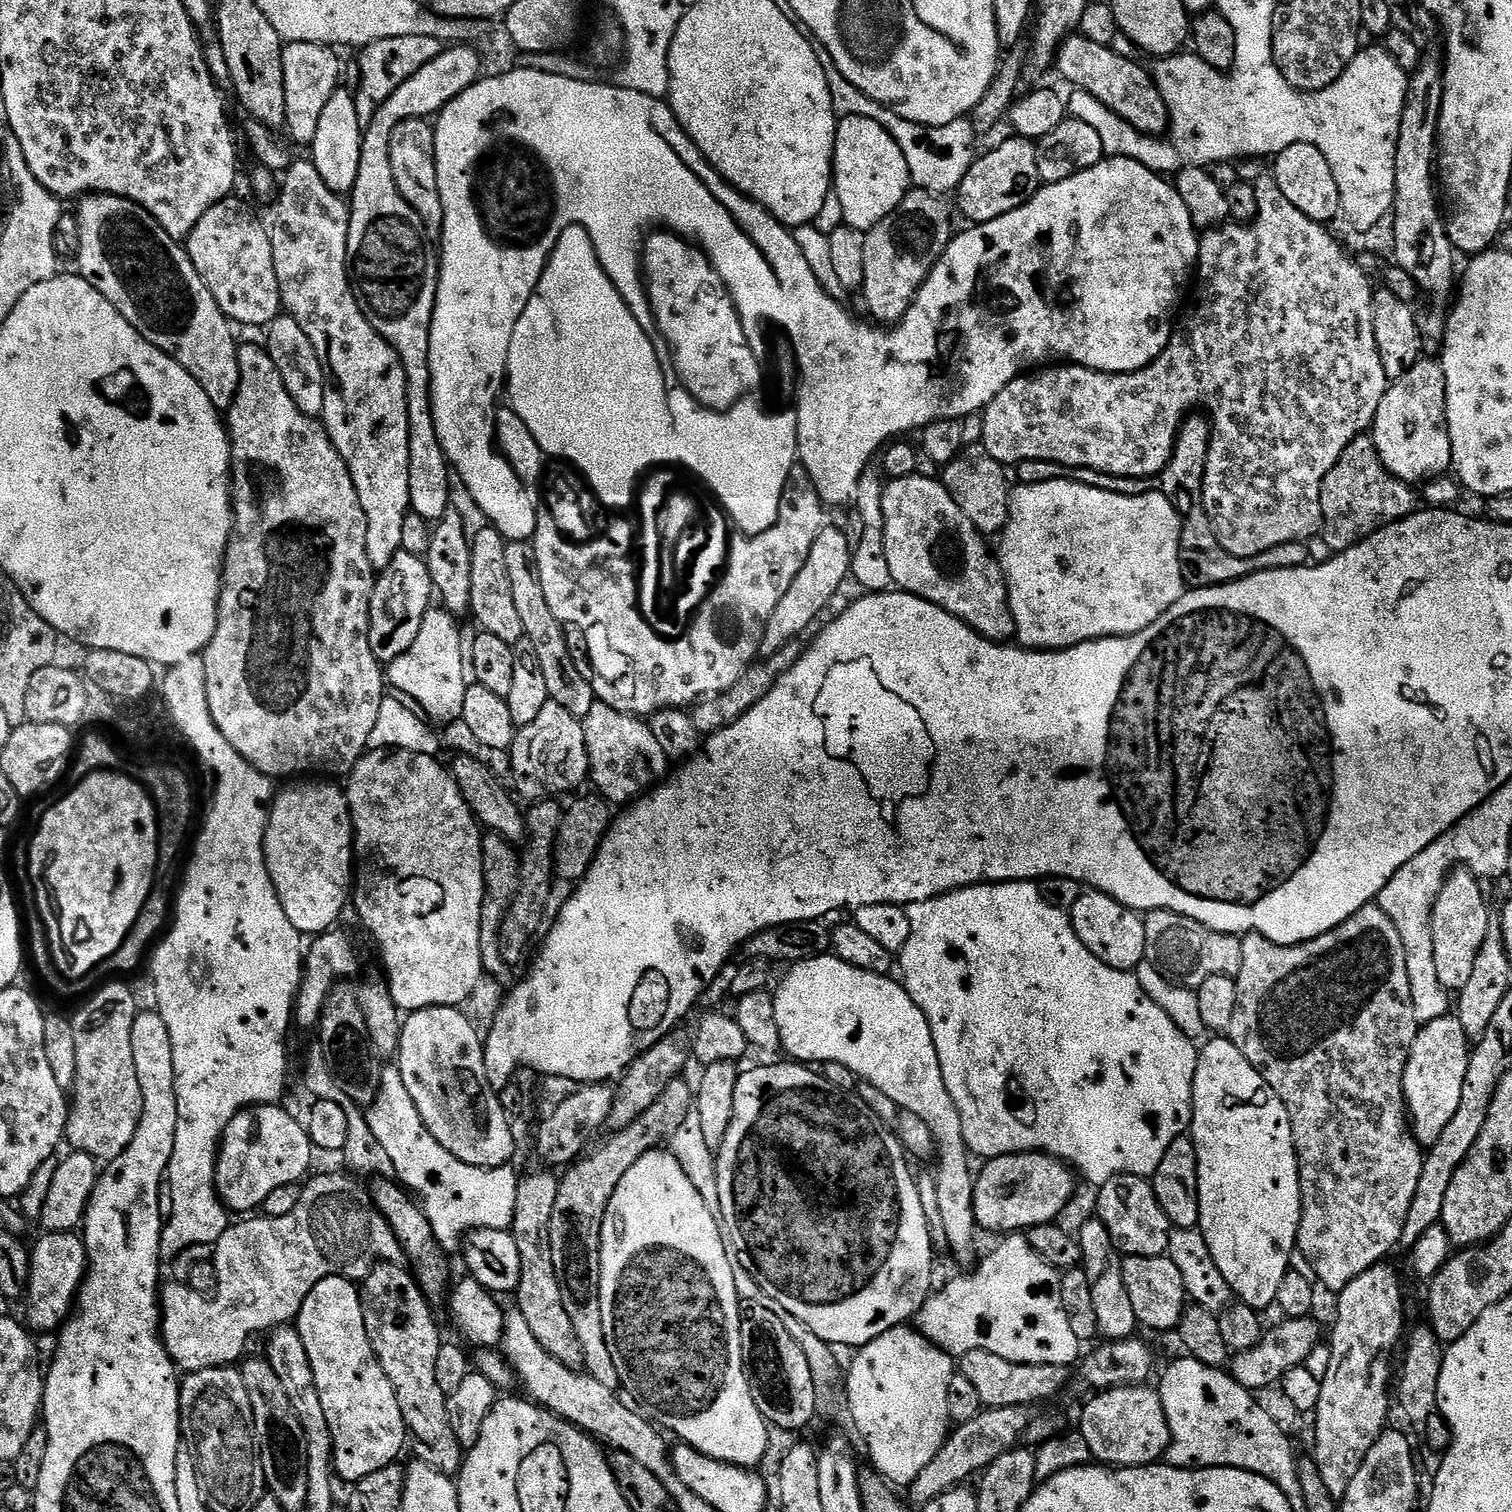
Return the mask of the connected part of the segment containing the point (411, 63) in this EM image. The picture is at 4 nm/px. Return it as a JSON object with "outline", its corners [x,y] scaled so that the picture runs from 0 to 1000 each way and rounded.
{"outline":[[[266,24],[245,28],[237,37],[238,56],[234,62],[238,85],[243,85],[247,75],[255,66],[272,50],[282,42],[286,41],[294,32],[294,29],[286,24]]]}

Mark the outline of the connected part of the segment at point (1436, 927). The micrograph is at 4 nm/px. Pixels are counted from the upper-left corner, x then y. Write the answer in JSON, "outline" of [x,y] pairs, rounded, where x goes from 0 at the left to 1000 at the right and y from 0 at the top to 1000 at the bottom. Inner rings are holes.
{"outline":[[[962,575],[958,579],[958,583],[954,586],[947,603],[947,617],[948,618],[948,637],[951,647],[958,657],[965,657],[970,652],[978,634],[980,623],[983,623],[985,601],[981,596],[979,583],[974,577]]]}

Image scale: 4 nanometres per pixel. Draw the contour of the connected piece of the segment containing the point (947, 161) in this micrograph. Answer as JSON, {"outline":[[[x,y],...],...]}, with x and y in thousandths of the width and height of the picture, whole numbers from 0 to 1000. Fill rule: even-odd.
{"outline":[[[542,34],[542,40],[546,46],[546,52],[549,54],[549,65],[552,67],[554,77],[569,77],[581,81],[581,83],[586,85],[591,91],[591,94],[594,94],[597,102],[599,102],[599,110],[602,112],[603,122],[608,126],[617,128],[632,128],[647,103],[647,99],[646,99],[647,88],[642,79],[632,79],[626,83],[615,83],[614,85],[612,82],[599,81],[599,78],[594,78],[594,75],[573,65],[573,62],[570,62],[567,57],[562,57],[557,46],[552,44],[552,38],[549,38],[548,34]]]}

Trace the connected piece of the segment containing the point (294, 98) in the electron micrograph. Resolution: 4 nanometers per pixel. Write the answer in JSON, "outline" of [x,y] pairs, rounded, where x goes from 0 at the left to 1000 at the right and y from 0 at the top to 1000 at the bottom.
{"outline":[[[205,28],[196,29],[188,28],[187,36],[187,46],[188,47],[188,59],[189,60],[189,75],[188,81],[189,87],[193,89],[196,95],[206,97],[208,88],[210,87],[210,81],[213,78],[213,72],[218,67],[218,62],[221,62],[226,53],[226,40],[219,31]]]}

